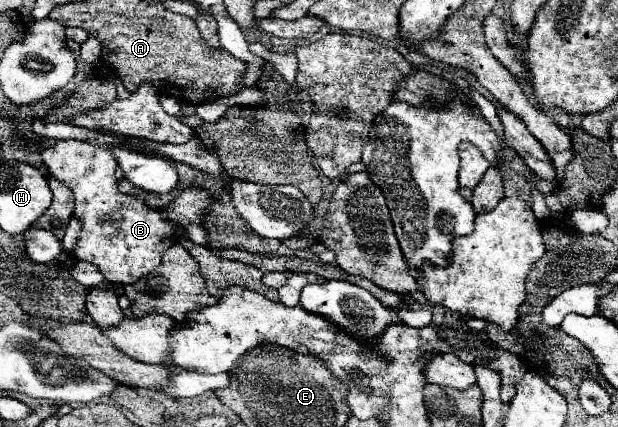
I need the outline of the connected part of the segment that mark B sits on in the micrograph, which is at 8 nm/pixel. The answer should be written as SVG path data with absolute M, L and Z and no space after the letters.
M57 141L43 151L43 161L49 173L75 195L75 217L83 221L83 231L73 249L75 257L97 265L107 281L129 285L151 273L161 263L161 255L175 243L173 225L183 225L193 243L207 245L207 233L201 225L203 213L209 207L205 191L187 189L177 195L167 211L155 211L143 201L119 193L115 179L117 161L103 147L83 141Z

